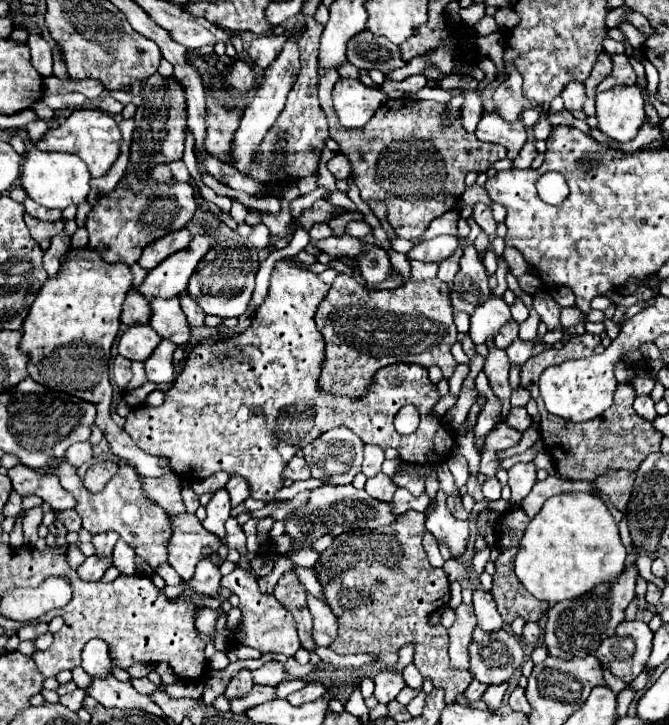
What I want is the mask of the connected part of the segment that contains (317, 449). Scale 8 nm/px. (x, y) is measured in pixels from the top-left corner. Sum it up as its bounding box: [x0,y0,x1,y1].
[303,427,363,485]

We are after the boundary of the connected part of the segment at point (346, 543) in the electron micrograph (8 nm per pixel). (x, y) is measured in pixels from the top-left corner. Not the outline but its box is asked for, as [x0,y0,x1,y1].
[313,511,471,703]

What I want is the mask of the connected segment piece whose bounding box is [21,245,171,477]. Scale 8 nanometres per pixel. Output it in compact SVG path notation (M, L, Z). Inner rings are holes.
M77 247L67 253L55 277L49 277L37 293L29 315L23 321L21 349L31 357L29 375L55 391L75 395L97 407L95 425L101 427L109 441L111 453L129 461L145 477L161 477L171 473L169 461L143 453L137 443L111 421L111 383L109 383L109 359L111 345L121 327L121 309L125 295L133 287L133 273L127 263L105 263L91 247ZM81 339L99 349L81 349Z

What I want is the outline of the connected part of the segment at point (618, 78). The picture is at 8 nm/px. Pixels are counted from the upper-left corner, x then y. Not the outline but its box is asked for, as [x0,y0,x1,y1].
[597,55,637,91]

